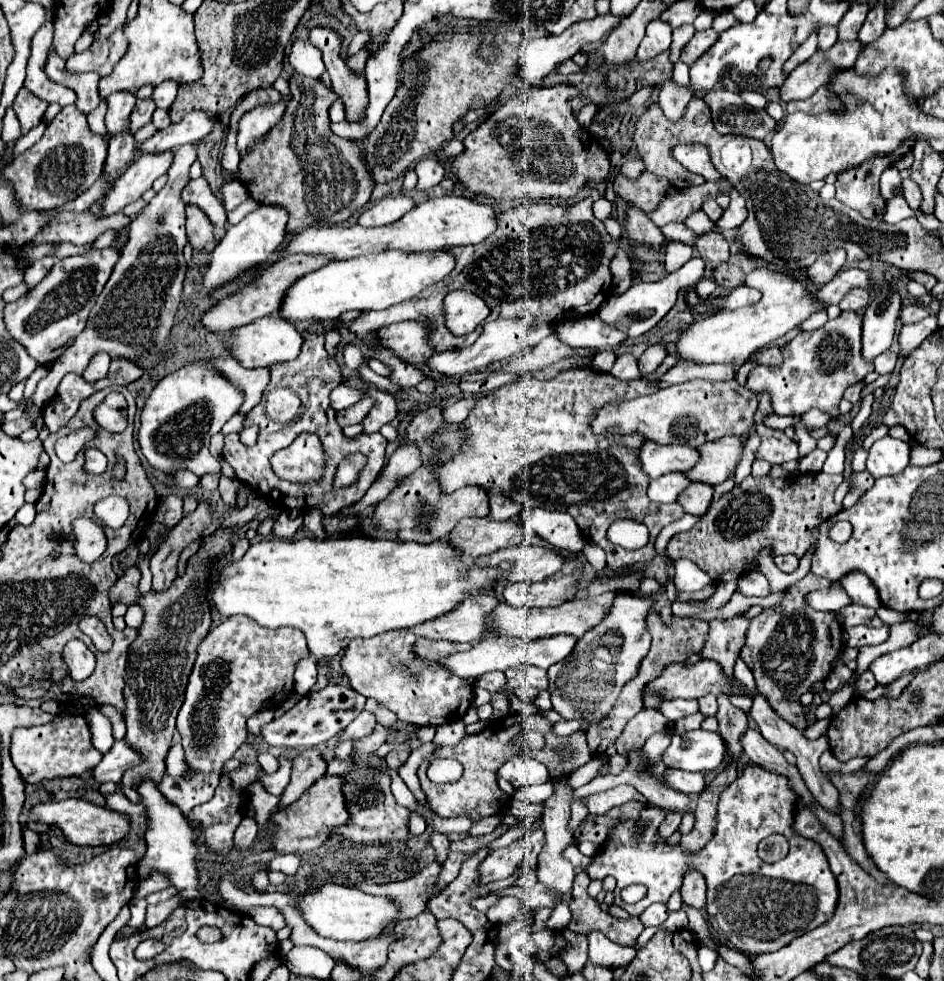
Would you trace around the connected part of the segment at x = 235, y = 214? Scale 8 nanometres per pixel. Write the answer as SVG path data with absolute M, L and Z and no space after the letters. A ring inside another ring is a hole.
M247 199L236 209L227 213L227 221L232 224L238 224L248 213L252 212L255 208L255 201L253 199Z

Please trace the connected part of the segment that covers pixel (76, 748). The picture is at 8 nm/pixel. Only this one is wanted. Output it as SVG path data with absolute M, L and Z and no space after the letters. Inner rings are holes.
M84 715L64 717L60 721L52 721L40 727L24 727L14 729L10 757L14 767L18 769L24 783L40 783L44 779L58 779L58 777L80 777L84 773L92 773L92 767L100 763L100 753L92 749L90 731L86 725Z

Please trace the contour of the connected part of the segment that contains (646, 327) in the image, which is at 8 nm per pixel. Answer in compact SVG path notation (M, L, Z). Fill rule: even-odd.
M692 258L676 272L664 277L662 281L654 281L654 283L642 281L642 283L632 285L622 295L610 295L608 301L604 301L604 305L600 305L598 315L602 321L606 321L608 325L626 333L628 337L640 337L646 331L650 331L674 307L679 290L697 282L703 276L704 271L705 265L702 259Z

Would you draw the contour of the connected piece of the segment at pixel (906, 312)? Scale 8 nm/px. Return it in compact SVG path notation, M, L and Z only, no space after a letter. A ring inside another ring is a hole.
M913 301L901 310L900 321L903 324L912 324L928 317L928 310L917 301Z

